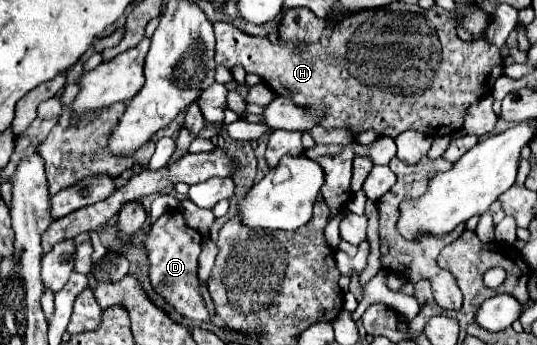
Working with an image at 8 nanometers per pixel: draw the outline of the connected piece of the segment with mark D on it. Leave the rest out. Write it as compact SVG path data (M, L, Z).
M178 211L164 213L144 239L144 249L148 255L148 279L152 289L158 295L162 295L164 301L172 305L178 315L192 321L210 323L212 317L206 309L204 297L200 295L200 285L196 279L200 245L202 245L202 235L194 229L188 229L184 223L184 217Z

